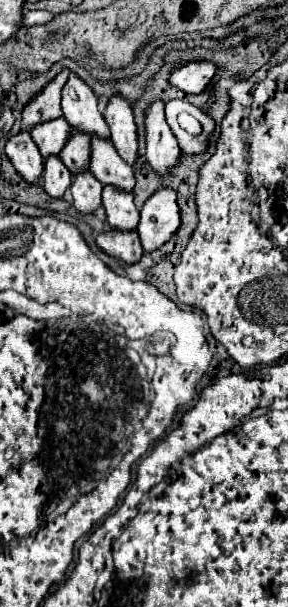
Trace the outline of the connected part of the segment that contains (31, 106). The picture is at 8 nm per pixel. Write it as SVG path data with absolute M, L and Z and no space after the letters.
M62 68L58 76L54 76L22 110L22 130L28 130L34 124L40 124L44 120L54 120L62 116L62 104L60 104L60 90L64 82L68 80L68 70Z

